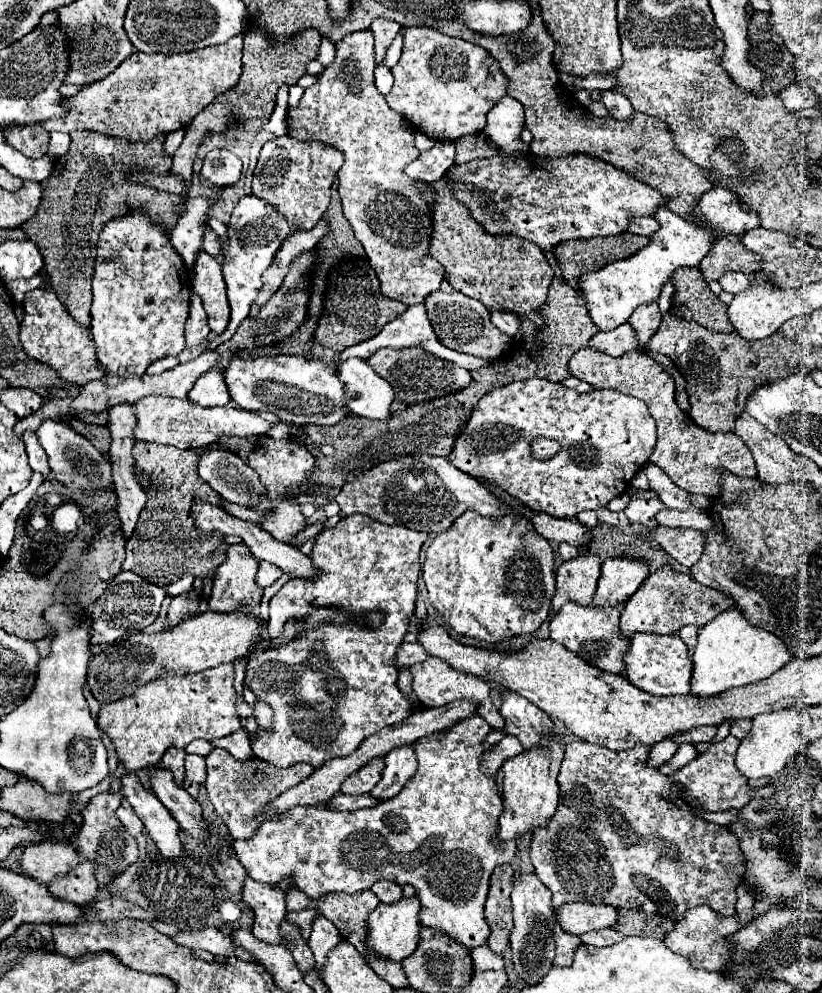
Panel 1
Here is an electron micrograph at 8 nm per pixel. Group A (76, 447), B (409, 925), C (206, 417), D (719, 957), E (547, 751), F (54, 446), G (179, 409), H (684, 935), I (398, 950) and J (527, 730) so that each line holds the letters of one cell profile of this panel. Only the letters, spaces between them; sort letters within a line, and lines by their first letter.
A F
B I
C G
D H
E
J

